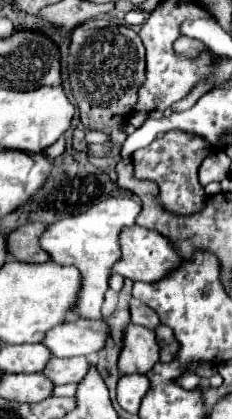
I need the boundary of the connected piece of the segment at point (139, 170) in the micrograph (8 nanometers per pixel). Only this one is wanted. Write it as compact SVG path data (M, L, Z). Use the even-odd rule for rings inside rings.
M172 130L166 132L162 138L156 138L148 148L136 150L132 154L134 176L138 176L138 180L154 180L160 186L158 204L170 208L170 212L174 212L176 216L194 214L202 210L202 204L206 202L204 188L198 182L198 168L210 152L210 144L206 144L206 140L202 140L200 136L190 136L188 132Z

